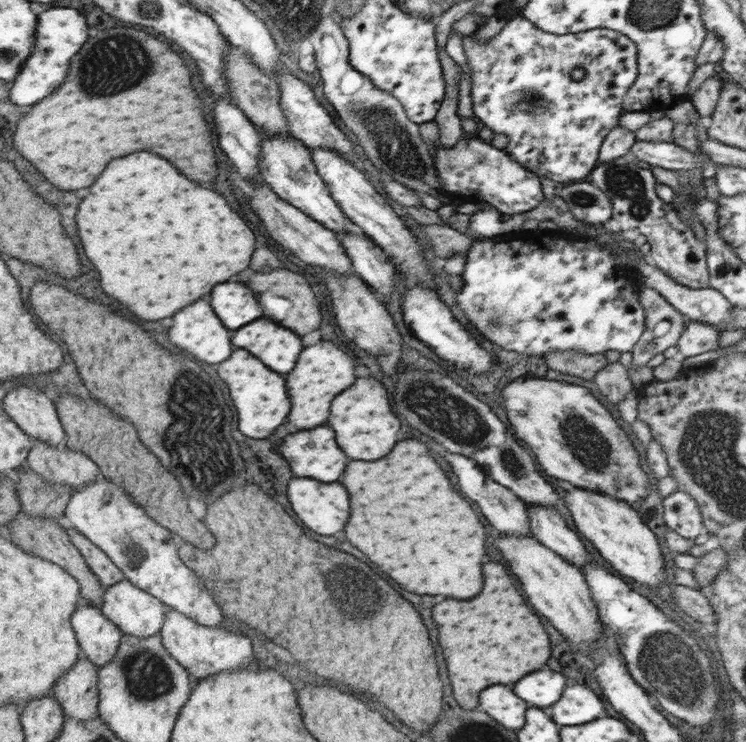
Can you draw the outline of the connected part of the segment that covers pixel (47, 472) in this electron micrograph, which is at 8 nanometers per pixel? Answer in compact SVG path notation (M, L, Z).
M42 439L35 440L27 462L50 483L70 484L76 492L94 483L101 473L101 466L91 455L70 449L66 443L52 445Z

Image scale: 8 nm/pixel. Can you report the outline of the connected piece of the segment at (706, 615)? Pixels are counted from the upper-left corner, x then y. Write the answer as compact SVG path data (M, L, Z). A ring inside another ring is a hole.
M672 585L670 594L678 608L696 620L708 620L710 623L718 624L716 611L708 601L707 591L699 591L682 585Z

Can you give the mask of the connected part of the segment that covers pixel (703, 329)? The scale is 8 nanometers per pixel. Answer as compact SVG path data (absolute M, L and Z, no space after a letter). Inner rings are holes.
M689 319L676 344L683 359L719 348L721 330L716 326Z

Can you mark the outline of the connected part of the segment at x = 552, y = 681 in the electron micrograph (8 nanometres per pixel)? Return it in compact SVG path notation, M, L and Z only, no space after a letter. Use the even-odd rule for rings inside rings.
M542 668L540 672L532 672L532 676L524 676L520 684L514 684L514 692L532 707L545 710L558 703L566 688L566 676L560 672L552 672Z

